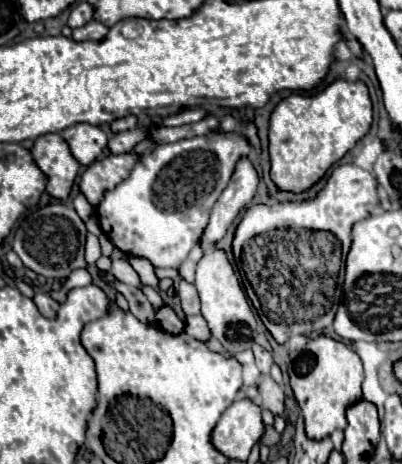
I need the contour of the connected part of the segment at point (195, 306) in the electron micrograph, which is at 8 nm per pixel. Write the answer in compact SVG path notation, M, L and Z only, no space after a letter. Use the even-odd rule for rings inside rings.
M182 279L176 295L180 297L180 303L182 303L182 309L186 315L200 315L200 299L198 299L198 291L192 283Z

